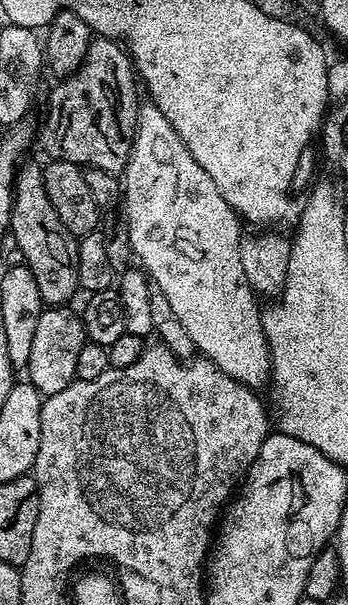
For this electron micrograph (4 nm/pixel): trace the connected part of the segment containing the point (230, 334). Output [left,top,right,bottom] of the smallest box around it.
[123,104,270,392]

